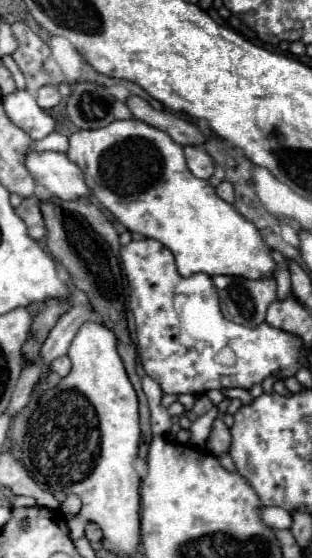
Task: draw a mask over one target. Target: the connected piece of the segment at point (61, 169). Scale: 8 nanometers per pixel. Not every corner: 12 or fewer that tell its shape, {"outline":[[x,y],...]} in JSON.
{"outline":[[35,151],[25,167],[39,185],[69,201],[89,195],[83,171],[65,153]]}

